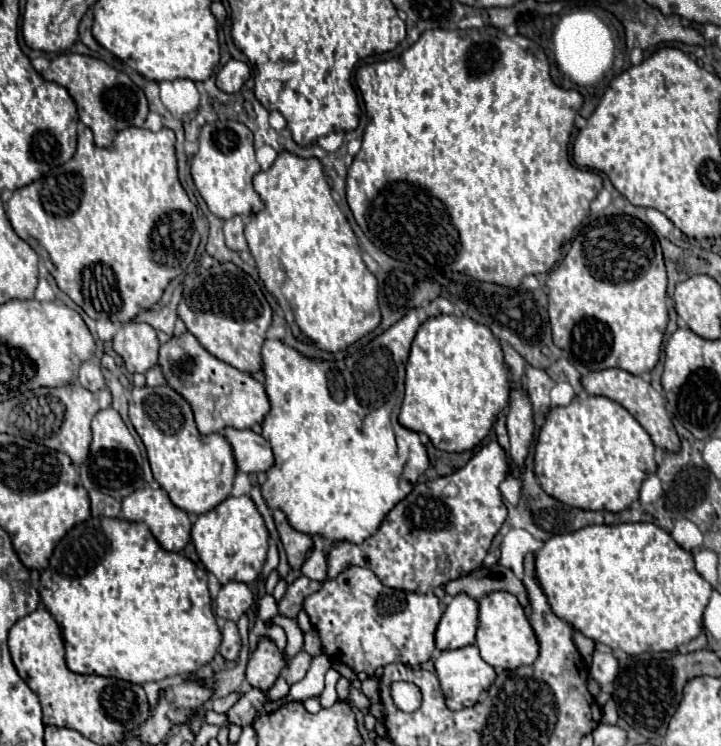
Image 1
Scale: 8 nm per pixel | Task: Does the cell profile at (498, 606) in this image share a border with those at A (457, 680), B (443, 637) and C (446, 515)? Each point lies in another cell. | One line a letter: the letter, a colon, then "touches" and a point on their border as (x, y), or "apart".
A: touches (483, 659)
B: touches (477, 621)
C: apart

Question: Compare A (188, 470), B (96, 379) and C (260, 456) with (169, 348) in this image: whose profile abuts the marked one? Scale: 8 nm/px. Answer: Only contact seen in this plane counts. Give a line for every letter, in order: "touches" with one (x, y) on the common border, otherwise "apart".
A: touches (191, 410)
B: apart
C: touches (236, 428)

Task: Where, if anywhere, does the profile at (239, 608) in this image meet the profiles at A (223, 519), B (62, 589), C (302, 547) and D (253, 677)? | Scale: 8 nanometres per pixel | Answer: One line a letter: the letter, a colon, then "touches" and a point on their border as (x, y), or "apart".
A: touches (237, 581)
B: touches (213, 612)
C: apart
D: apart

